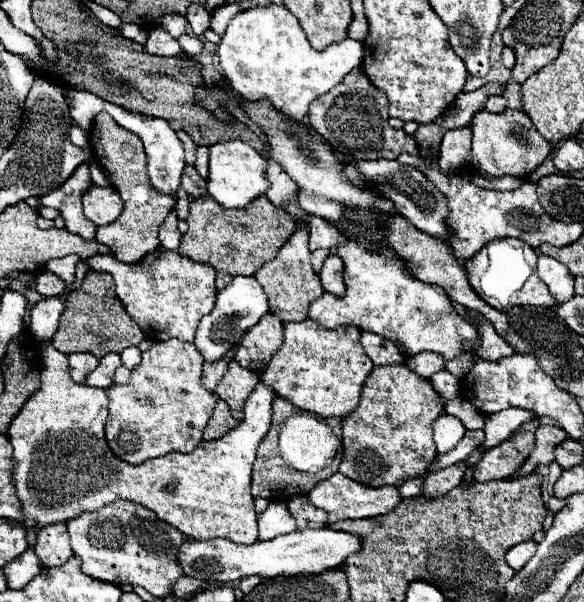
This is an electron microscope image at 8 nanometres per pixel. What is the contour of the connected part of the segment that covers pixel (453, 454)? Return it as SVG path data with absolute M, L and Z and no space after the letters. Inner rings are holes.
M466 431L464 437L460 439L458 445L448 451L446 455L438 455L430 467L430 471L438 471L442 467L448 467L452 463L464 461L464 457L468 457L472 453L472 449L476 449L478 445L484 443L484 431Z

